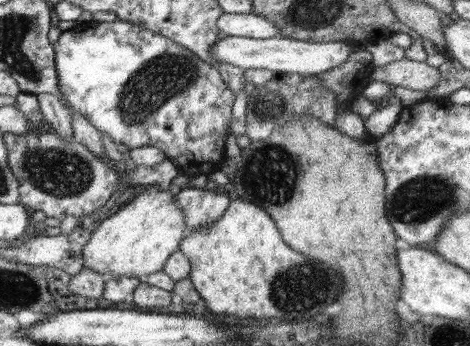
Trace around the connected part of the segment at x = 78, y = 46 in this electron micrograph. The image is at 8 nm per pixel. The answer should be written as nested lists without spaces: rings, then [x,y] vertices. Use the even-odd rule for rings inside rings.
[[[91,20],[87,24],[79,23],[71,30],[67,30],[59,36],[59,40],[54,44],[55,62],[57,63],[58,83],[61,94],[66,104],[75,109],[75,112],[86,116],[91,120],[92,125],[103,134],[107,134],[117,145],[123,144],[127,148],[141,148],[143,146],[156,146],[165,153],[169,160],[173,160],[182,175],[194,177],[197,175],[209,175],[215,168],[219,168],[219,164],[225,160],[225,136],[227,136],[227,128],[231,122],[231,108],[233,108],[233,98],[235,94],[225,84],[222,79],[221,72],[210,63],[206,63],[199,58],[194,52],[187,50],[187,47],[181,46],[177,42],[173,42],[169,38],[163,37],[161,34],[147,29],[143,29],[131,22],[117,20],[115,22],[95,22]]]

